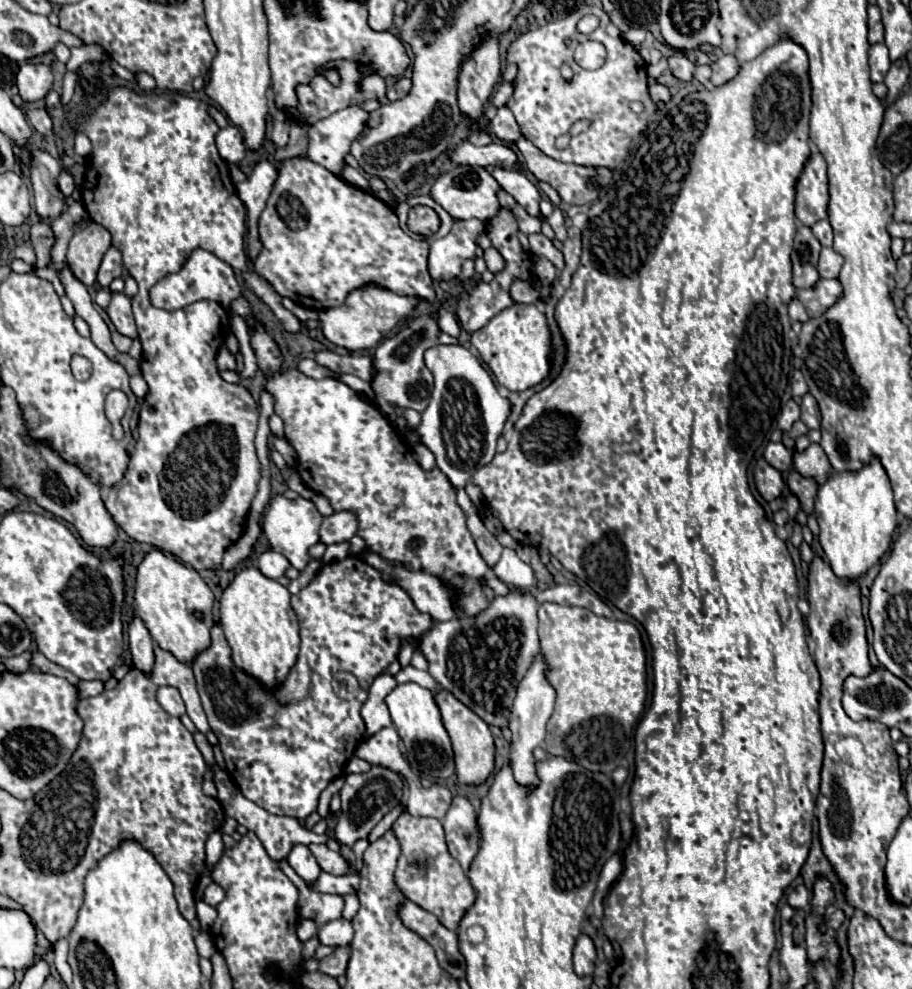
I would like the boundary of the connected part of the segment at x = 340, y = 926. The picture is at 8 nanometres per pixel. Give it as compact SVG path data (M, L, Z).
M339 918L339 920L331 920L325 926L319 928L317 932L317 940L323 946L349 946L353 940L353 926L349 920Z

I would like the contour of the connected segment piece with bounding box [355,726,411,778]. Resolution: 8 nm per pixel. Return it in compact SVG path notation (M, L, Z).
M387 726L383 730L379 730L375 736L371 736L369 740L361 742L359 748L355 750L355 754L359 758L367 760L369 764L379 764L379 766L391 768L393 772L399 772L405 778L409 778L409 774L411 774L407 760L399 752L399 736L393 726Z

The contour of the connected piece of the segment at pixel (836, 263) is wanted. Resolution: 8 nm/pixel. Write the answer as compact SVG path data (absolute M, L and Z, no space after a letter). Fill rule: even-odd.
M823 248L821 250L821 258L817 264L817 270L821 274L821 278L837 278L843 266L843 256L837 254L833 248Z

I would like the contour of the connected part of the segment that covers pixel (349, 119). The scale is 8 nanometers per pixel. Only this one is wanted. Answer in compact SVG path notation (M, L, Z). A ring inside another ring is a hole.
M349 106L319 120L309 126L309 146L303 158L327 168L333 174L341 174L349 146L355 136L359 136L365 122L367 112L359 106Z

